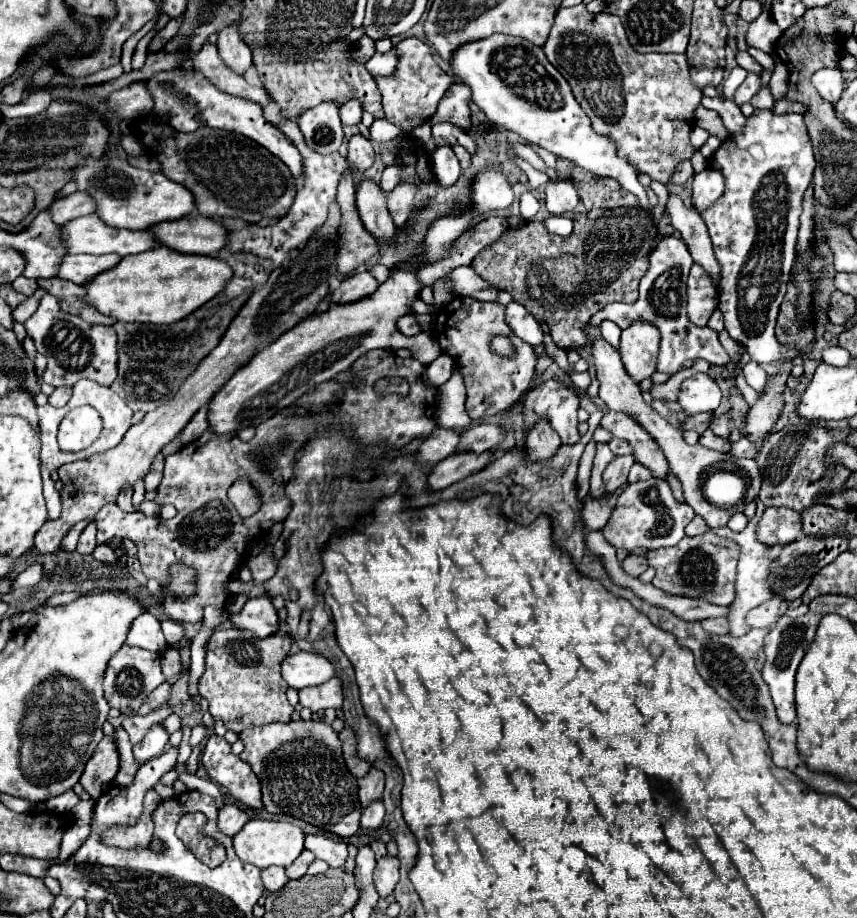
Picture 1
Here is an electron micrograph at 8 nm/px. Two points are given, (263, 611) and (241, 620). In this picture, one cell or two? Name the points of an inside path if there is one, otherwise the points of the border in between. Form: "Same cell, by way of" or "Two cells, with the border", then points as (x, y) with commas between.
Same cell, by way of (265, 616)

